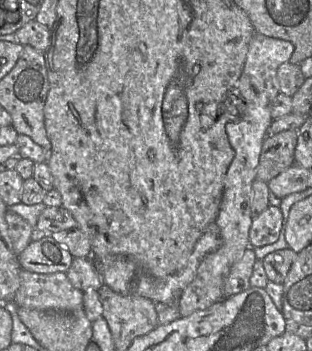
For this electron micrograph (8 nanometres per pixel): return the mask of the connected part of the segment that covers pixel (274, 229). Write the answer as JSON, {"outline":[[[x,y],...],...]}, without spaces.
{"outline":[[[269,205],[258,215],[254,215],[249,231],[252,248],[262,247],[276,242],[282,226],[280,206]]]}

